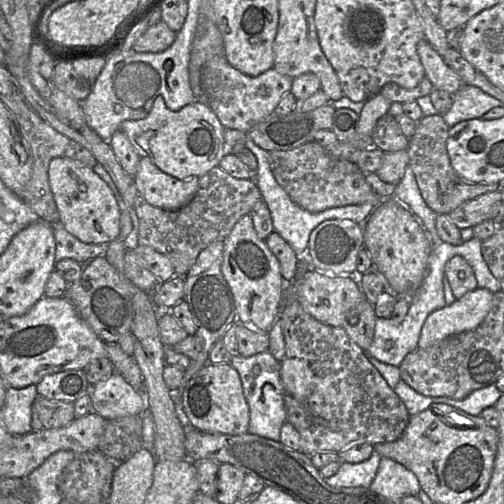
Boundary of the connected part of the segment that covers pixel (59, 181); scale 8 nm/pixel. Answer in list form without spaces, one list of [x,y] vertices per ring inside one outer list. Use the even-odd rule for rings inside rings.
[[[55,157],[48,174],[59,220],[70,234],[87,244],[108,244],[118,237],[121,211],[113,191],[93,168],[70,158]]]

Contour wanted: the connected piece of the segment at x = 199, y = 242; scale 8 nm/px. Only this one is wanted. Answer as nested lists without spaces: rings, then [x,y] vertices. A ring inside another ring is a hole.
[[[216,166],[201,176],[194,198],[178,210],[164,210],[150,205],[137,195],[133,208],[139,221],[139,245],[150,246],[167,256],[174,267],[175,275],[185,277],[198,255],[212,242],[224,240],[234,225],[244,215],[250,214],[254,205],[262,200],[254,179],[238,179]]]

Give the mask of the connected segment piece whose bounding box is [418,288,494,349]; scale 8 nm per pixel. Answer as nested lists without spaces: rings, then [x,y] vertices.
[[[476,288],[461,299],[457,299],[450,306],[431,313],[422,327],[418,347],[424,349],[447,337],[475,329],[490,311],[493,295],[494,293],[488,289]]]

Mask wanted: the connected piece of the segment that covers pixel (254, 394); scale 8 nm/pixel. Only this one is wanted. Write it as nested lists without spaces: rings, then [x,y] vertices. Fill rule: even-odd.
[[[267,350],[250,357],[238,353],[233,355],[230,364],[238,371],[243,385],[243,392],[250,410],[248,433],[255,434],[273,441],[280,440],[280,432],[287,421],[284,406],[284,388],[280,379],[280,362]],[[259,365],[260,373],[254,375],[253,367]]]

